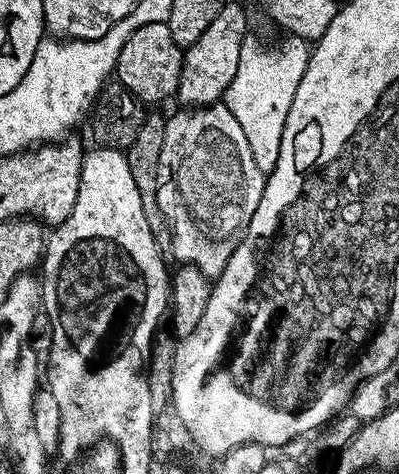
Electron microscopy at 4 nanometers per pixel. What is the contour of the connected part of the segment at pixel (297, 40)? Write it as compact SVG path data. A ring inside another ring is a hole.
M291 35L284 39L279 47L265 47L254 37L247 37L240 49L236 75L224 96L232 117L236 117L240 129L244 129L244 138L248 140L248 149L252 149L256 166L267 176L276 169L276 157L280 157L280 141L284 137L284 121L288 121L292 97L296 97L300 77L304 77L304 69L308 69L311 53L308 43L300 37Z

